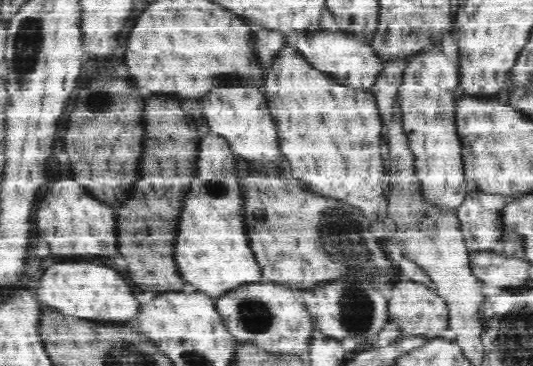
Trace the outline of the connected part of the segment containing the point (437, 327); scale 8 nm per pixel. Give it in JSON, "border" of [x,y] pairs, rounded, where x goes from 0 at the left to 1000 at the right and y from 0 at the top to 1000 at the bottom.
{"border":[[[762,768],[737,776],[734,820],[734,863],[754,899],[758,918],[826,921],[831,902],[844,896],[844,839],[839,820],[812,781],[801,784],[790,770]]]}

